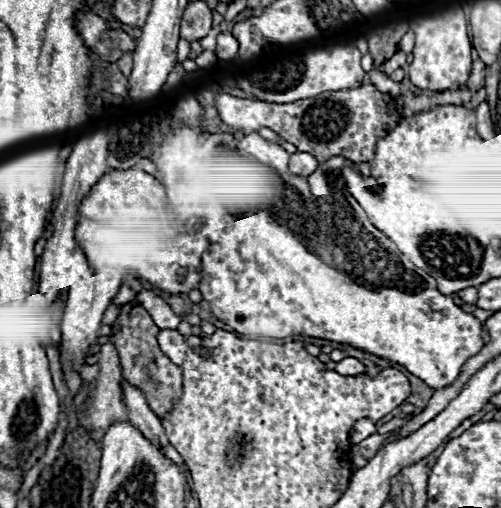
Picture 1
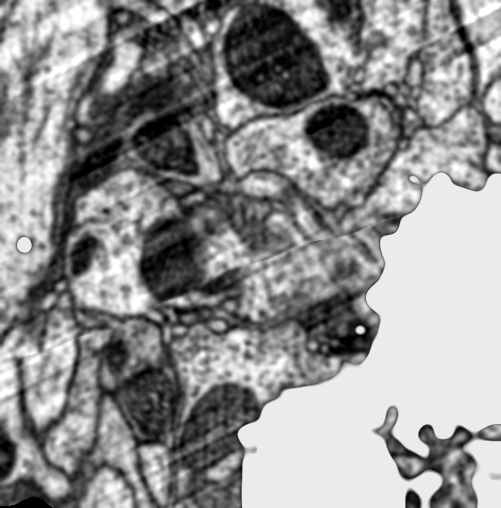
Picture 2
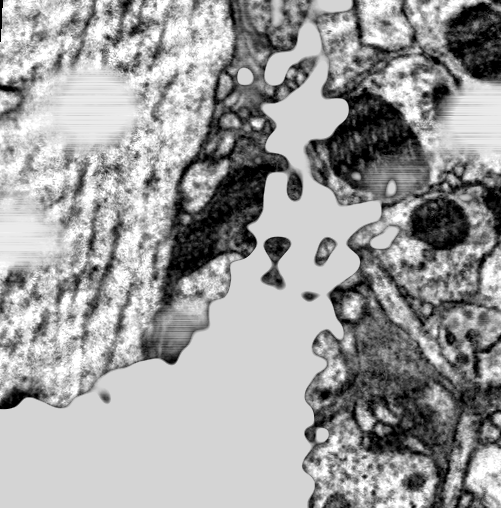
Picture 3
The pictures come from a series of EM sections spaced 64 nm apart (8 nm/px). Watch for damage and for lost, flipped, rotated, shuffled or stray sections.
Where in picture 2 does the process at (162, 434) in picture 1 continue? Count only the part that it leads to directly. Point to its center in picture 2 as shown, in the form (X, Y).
(156, 466)

